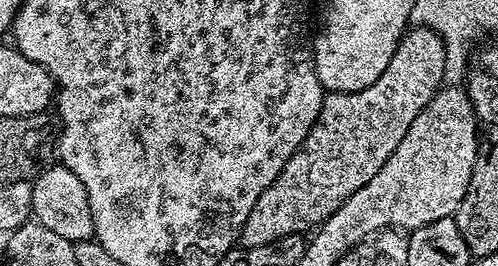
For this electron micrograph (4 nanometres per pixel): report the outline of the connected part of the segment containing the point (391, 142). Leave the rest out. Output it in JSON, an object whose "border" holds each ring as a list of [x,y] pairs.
{"border":[[[415,25],[399,40],[388,67],[368,88],[359,92],[326,92],[313,129],[309,129],[297,153],[293,153],[293,157],[285,161],[285,169],[281,169],[277,181],[273,181],[273,185],[269,185],[269,189],[265,189],[265,193],[257,197],[253,213],[249,213],[243,230],[239,233],[238,242],[246,248],[269,247],[287,235],[310,232],[330,215],[337,213],[341,204],[353,197],[353,193],[357,193],[361,185],[369,185],[369,180],[380,171],[381,165],[389,161],[393,149],[401,145],[401,137],[409,133],[409,125],[417,121],[417,113],[421,113],[421,109],[425,109],[425,105],[429,105],[431,98],[439,92],[446,74],[446,56],[447,50],[442,37],[436,31]]]}

